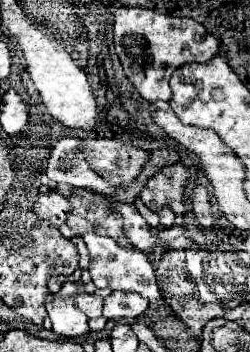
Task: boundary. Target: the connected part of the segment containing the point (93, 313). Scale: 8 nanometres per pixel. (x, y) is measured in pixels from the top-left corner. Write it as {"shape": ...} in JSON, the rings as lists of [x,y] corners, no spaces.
{"shape":[[[79,285],[79,295],[75,297],[75,307],[79,307],[89,319],[97,319],[97,317],[101,317],[101,305],[103,305],[103,301],[99,299],[99,297],[95,297],[95,295],[87,295],[87,293],[83,293],[83,285]]]}

